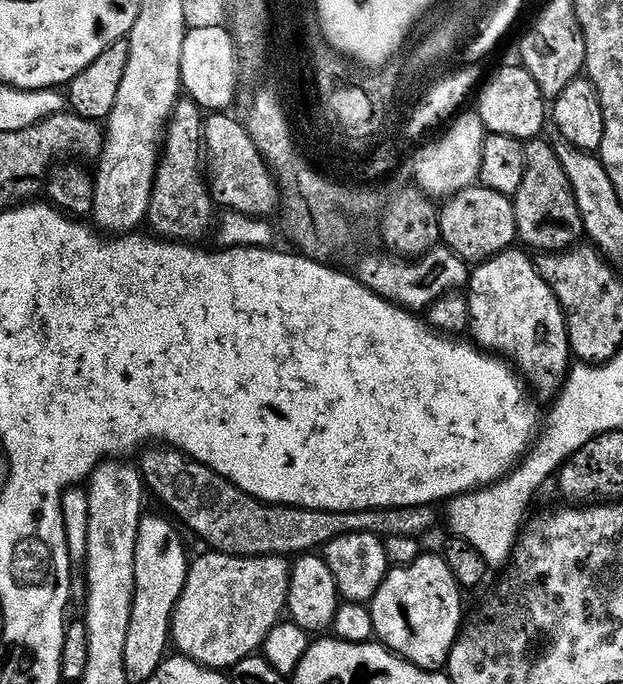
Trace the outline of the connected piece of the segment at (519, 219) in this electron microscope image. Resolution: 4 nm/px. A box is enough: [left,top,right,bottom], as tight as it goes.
[514,138,584,254]

